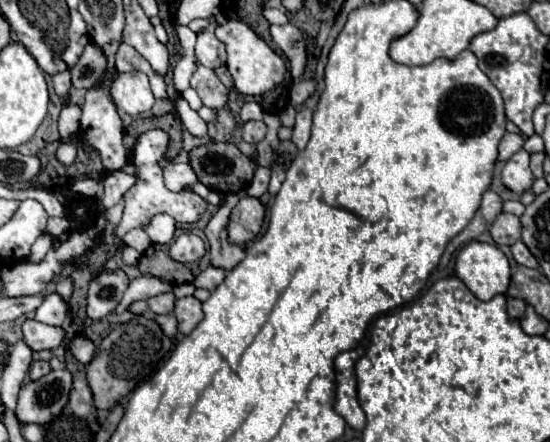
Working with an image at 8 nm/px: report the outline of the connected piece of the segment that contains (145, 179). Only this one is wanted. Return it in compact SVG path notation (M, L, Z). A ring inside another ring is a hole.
M153 129L153 131L145 131L139 139L137 145L133 149L133 165L137 167L137 185L131 187L125 193L125 211L123 211L123 219L119 223L119 237L123 237L123 233L131 231L133 227L143 227L147 225L149 217L157 215L157 213L169 213L171 217L175 217L175 221L179 223L195 223L199 219L199 215L205 211L205 199L189 193L189 191L181 191L181 193L173 193L163 185L163 171L161 171L161 161L163 155L167 151L167 135L165 131Z

